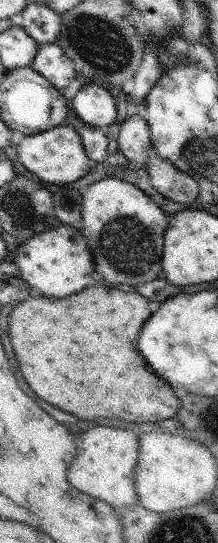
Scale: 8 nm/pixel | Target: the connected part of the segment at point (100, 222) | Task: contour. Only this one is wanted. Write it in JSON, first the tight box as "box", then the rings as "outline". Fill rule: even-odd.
{"box":[81,177,169,285],"outline":[[[104,177],[82,192],[81,232],[88,241],[96,271],[110,283],[144,285],[162,271],[161,259],[169,215],[136,185]]]}

